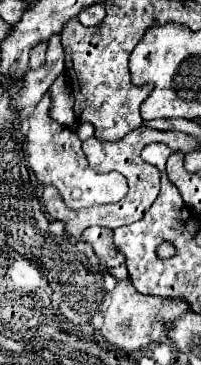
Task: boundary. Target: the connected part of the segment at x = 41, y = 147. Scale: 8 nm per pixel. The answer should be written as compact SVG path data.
M47 91L43 99L37 103L35 111L29 115L29 130L27 131L26 154L29 169L35 173L39 183L43 185L55 185L65 199L65 203L71 209L81 209L89 205L101 205L101 203L115 203L125 197L127 191L127 179L121 173L95 173L85 159L85 153L81 151L81 139L77 133L57 123L51 115L51 93Z

